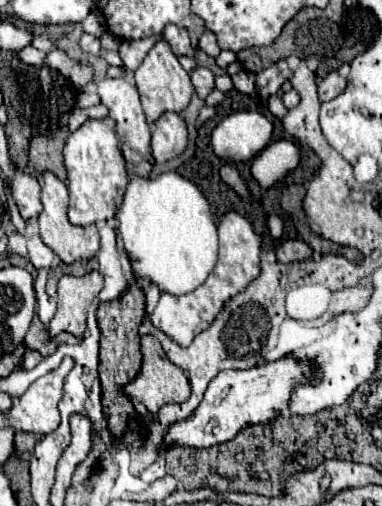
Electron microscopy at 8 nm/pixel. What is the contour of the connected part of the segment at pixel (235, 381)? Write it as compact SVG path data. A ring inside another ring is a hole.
M289 357L277 359L263 367L253 367L247 371L221 371L207 387L199 407L183 421L169 425L163 445L181 445L181 447L213 447L233 439L245 425L269 423L281 409L287 407L293 393L293 385L301 381L313 381L309 377L307 363L295 363Z

